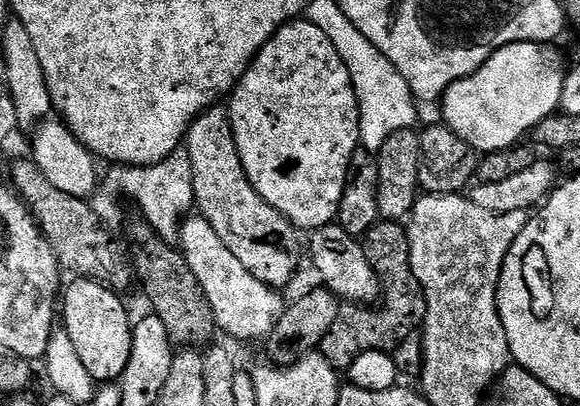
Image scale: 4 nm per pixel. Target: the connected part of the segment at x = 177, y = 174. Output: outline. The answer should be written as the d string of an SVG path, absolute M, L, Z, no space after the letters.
M184 149L173 151L169 157L159 163L153 163L147 167L127 167L125 165L114 165L109 168L110 172L105 172L104 178L101 180L100 186L94 192L89 200L90 208L101 217L103 223L114 225L114 222L122 215L122 203L118 198L123 195L126 199L131 199L136 206L139 207L141 218L146 220L148 225L152 225L152 229L161 239L171 241L179 238L179 227L182 225L184 217L191 214L194 202L194 186L192 185L192 161L188 157L188 153Z

